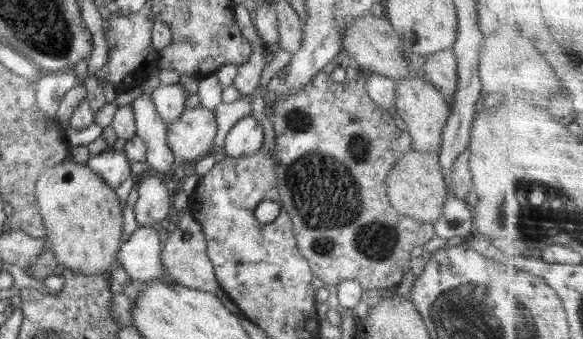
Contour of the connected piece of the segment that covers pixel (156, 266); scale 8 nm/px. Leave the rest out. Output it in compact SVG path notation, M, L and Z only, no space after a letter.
M139 226L121 245L118 260L135 284L159 280L163 274L163 247L153 227Z

